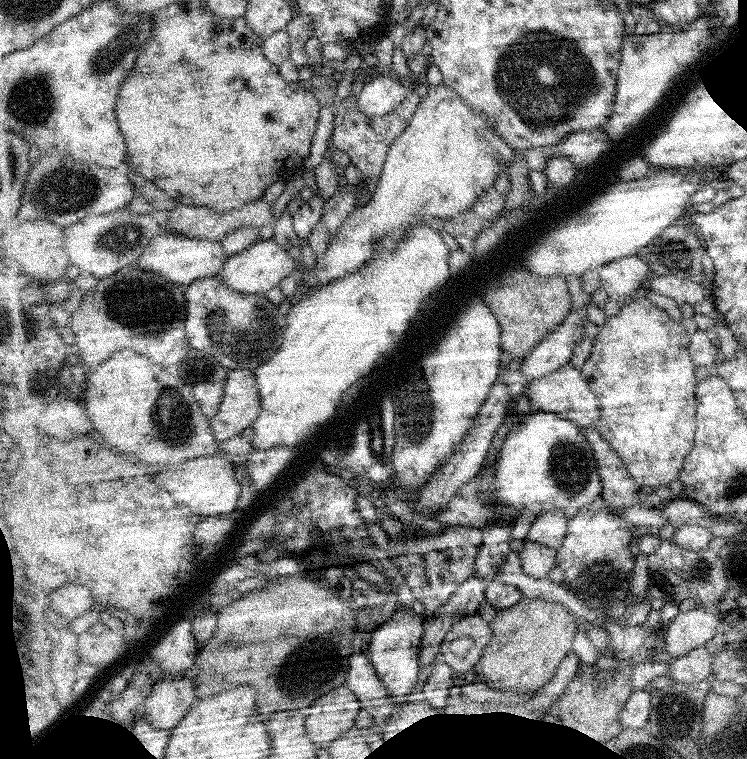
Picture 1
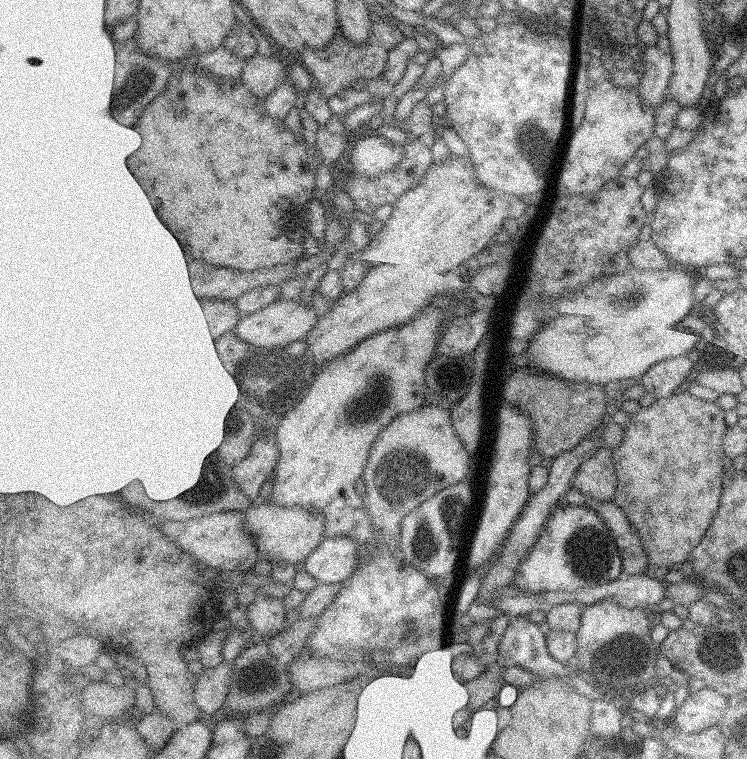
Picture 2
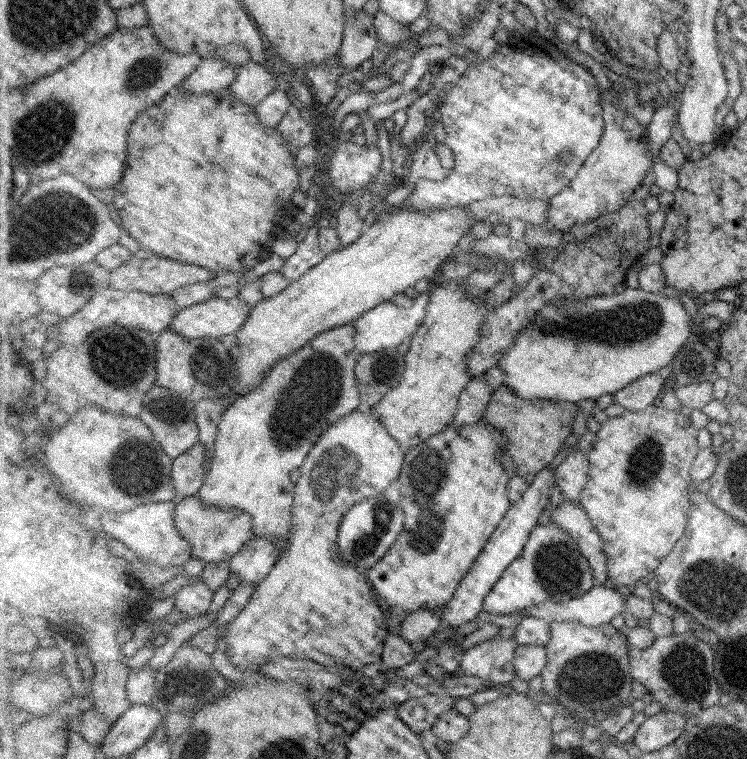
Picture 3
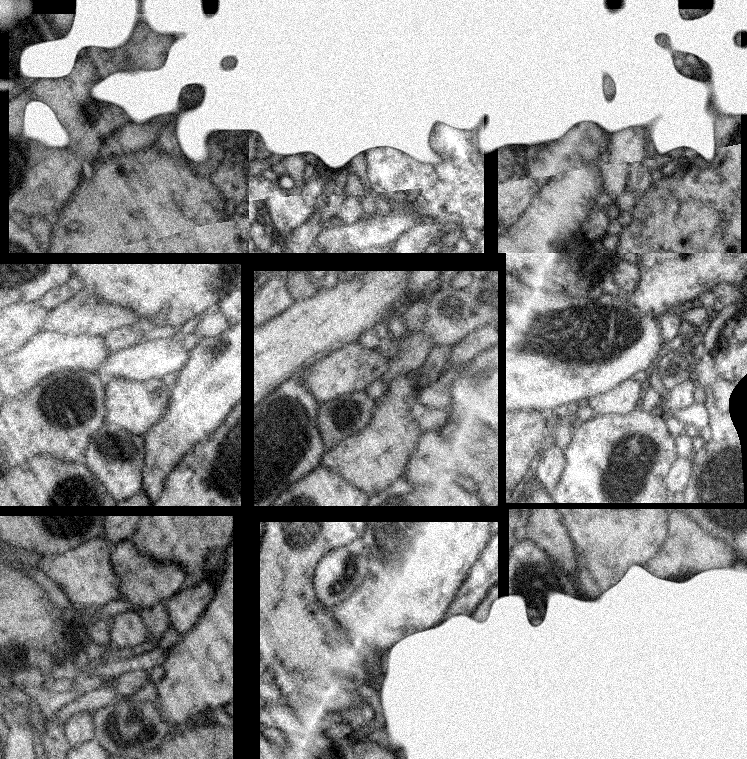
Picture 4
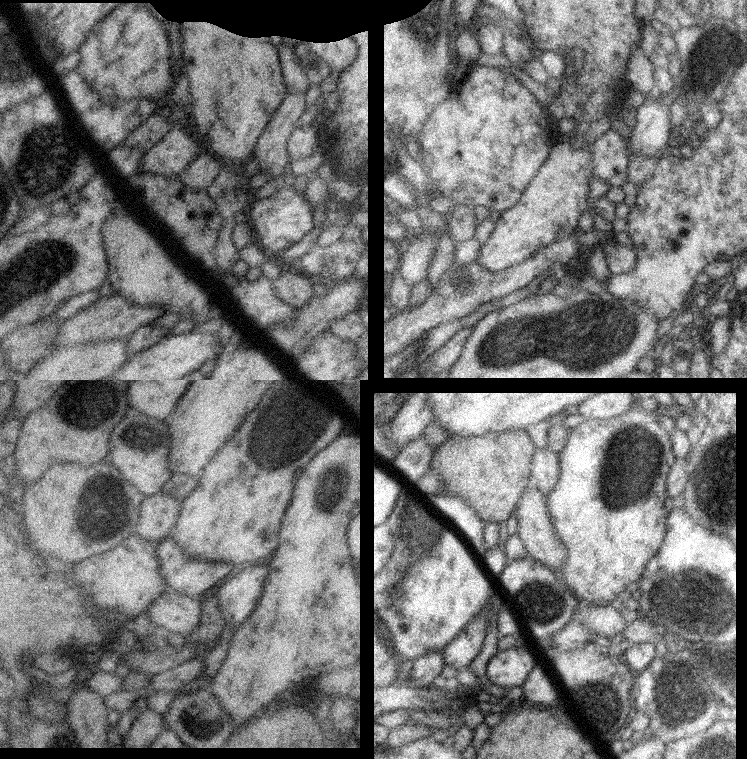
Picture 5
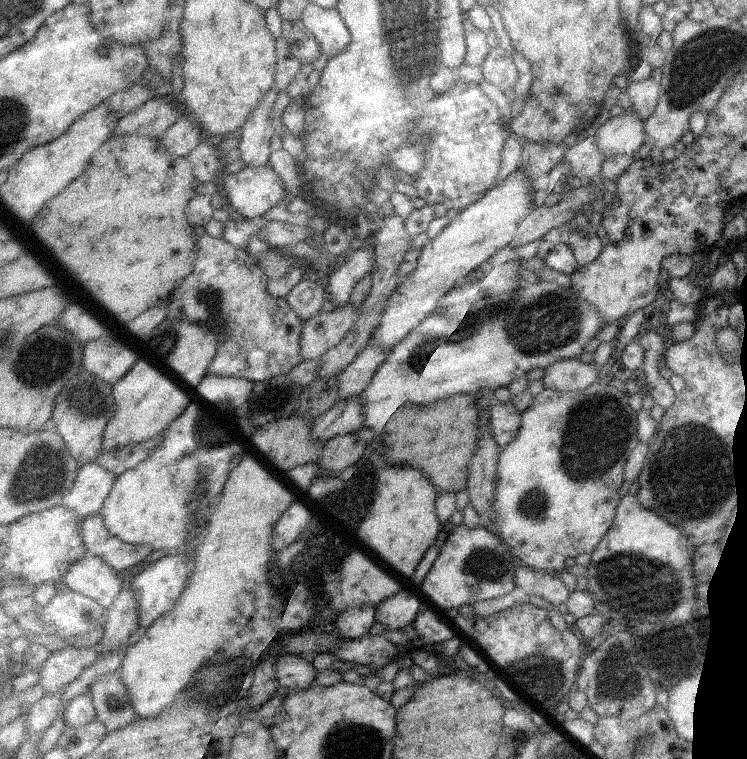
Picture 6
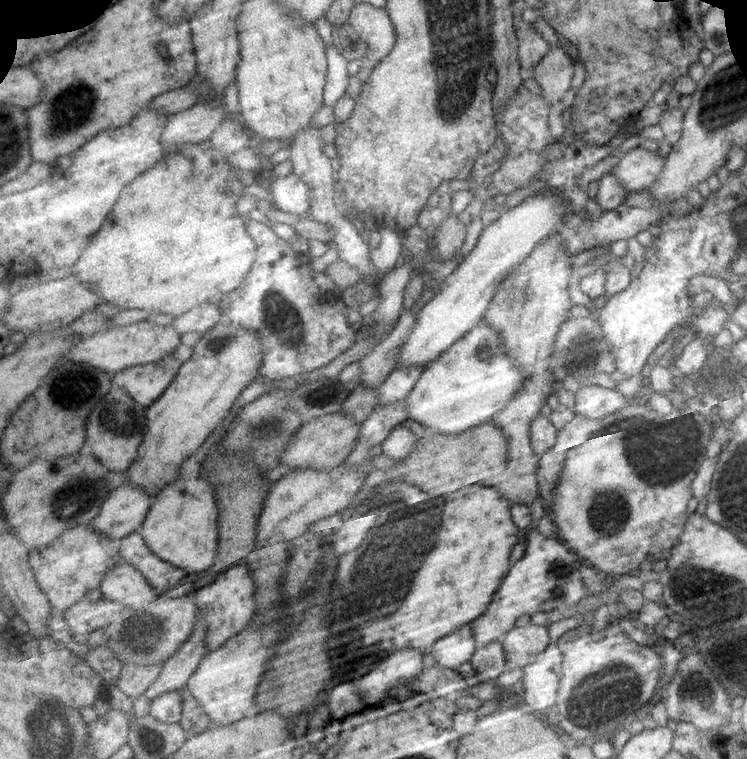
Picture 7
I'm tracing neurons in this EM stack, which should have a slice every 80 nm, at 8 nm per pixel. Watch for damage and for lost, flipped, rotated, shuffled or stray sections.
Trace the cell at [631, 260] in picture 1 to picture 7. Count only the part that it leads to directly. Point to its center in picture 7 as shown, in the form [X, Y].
[596, 403]

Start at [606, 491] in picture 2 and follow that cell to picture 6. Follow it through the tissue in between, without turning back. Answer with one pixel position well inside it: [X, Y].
[506, 421]

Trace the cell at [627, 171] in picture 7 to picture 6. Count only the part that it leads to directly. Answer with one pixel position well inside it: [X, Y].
[625, 134]

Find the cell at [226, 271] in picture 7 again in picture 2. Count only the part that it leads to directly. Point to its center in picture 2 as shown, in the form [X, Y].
[214, 178]

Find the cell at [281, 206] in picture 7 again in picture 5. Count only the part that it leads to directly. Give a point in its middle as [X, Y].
[283, 220]

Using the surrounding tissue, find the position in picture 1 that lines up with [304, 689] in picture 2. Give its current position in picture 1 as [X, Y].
[239, 601]

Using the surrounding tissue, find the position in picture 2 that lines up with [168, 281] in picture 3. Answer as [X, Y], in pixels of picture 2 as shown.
[212, 293]

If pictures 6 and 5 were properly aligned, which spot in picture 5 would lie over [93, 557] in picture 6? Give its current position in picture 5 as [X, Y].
[161, 589]

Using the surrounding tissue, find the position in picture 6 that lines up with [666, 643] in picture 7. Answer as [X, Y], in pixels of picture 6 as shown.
[587, 636]

